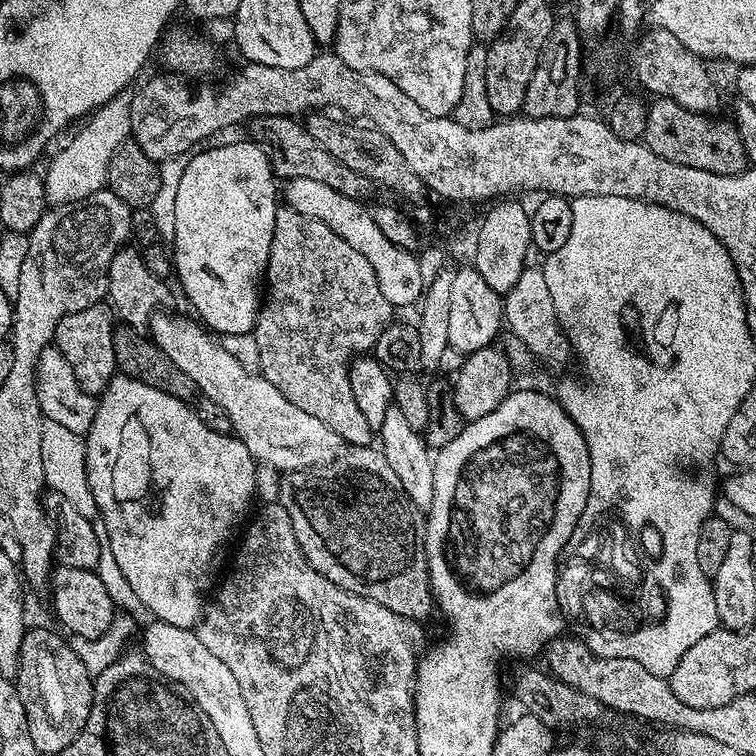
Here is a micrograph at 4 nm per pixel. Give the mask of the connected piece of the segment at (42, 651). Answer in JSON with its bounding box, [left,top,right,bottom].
[14,627,93,754]

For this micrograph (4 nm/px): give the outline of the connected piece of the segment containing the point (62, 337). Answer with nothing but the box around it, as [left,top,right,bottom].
[54,303,118,397]

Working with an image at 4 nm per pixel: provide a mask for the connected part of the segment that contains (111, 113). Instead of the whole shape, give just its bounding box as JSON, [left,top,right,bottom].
[43,95,132,205]

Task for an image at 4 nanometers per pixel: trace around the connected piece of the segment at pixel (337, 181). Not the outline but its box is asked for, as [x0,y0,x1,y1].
[251,116,374,201]

